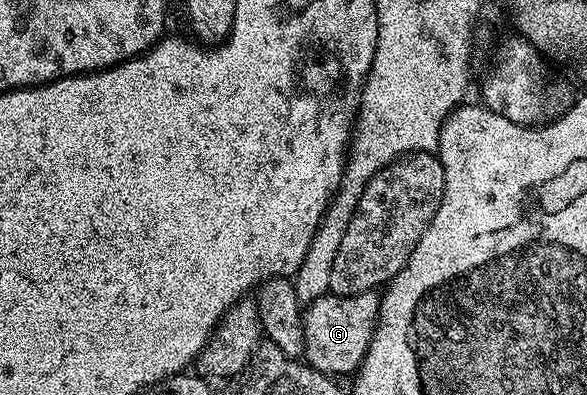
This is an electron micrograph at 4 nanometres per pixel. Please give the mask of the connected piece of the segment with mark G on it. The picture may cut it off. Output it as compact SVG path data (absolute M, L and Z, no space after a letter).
M368 290L346 298L327 293L308 303L303 310L304 359L321 374L356 375L373 334L377 331L377 320L380 317L381 300L377 290Z

